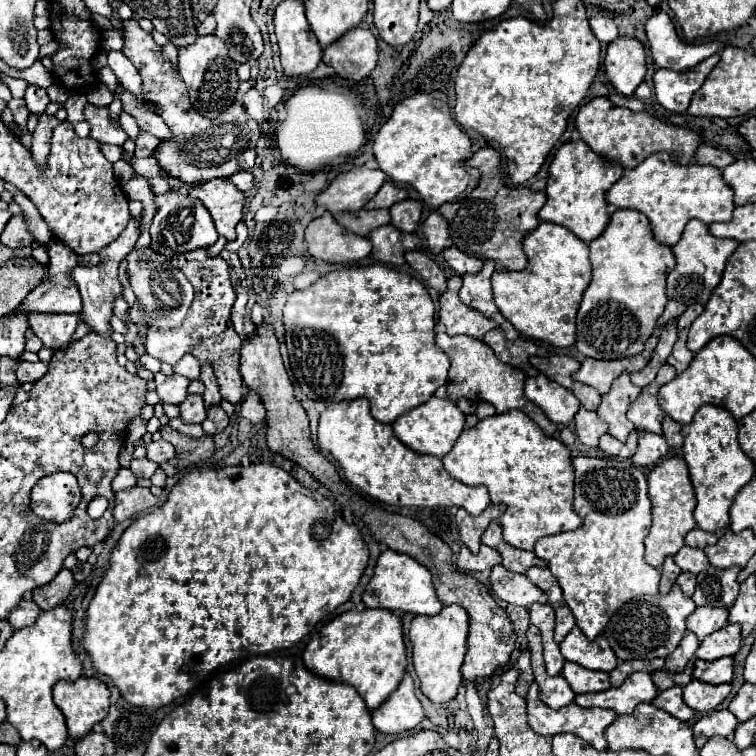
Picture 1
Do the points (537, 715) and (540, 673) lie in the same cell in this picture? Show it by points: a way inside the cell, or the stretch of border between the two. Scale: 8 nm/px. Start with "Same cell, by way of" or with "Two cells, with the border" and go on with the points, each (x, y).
Two cells, with the border (535, 682), (539, 685), (540, 701), (548, 705), (548, 707), (558, 710), (574, 702)

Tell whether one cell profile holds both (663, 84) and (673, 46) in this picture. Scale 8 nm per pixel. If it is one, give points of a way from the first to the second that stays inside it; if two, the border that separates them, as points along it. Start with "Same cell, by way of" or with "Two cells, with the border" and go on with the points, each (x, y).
Two cells, with the border (657, 68), (684, 72), (695, 68), (696, 65), (699, 65), (704, 59), (711, 57), (714, 53), (720, 53)

